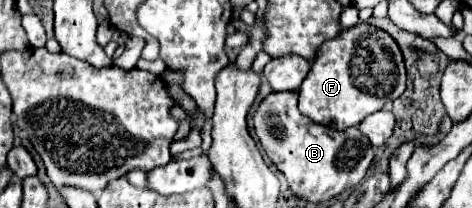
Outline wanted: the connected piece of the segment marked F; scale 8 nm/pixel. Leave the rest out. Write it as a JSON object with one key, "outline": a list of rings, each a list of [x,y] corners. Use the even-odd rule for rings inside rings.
{"outline":[[[358,22],[356,26],[342,30],[336,38],[330,38],[328,42],[320,44],[320,50],[316,50],[316,58],[310,66],[310,72],[298,90],[300,112],[332,130],[346,130],[350,126],[360,124],[368,114],[382,110],[386,102],[400,98],[404,90],[406,90],[406,66],[402,50],[396,44],[396,40],[388,32],[376,28],[370,22]]]}

